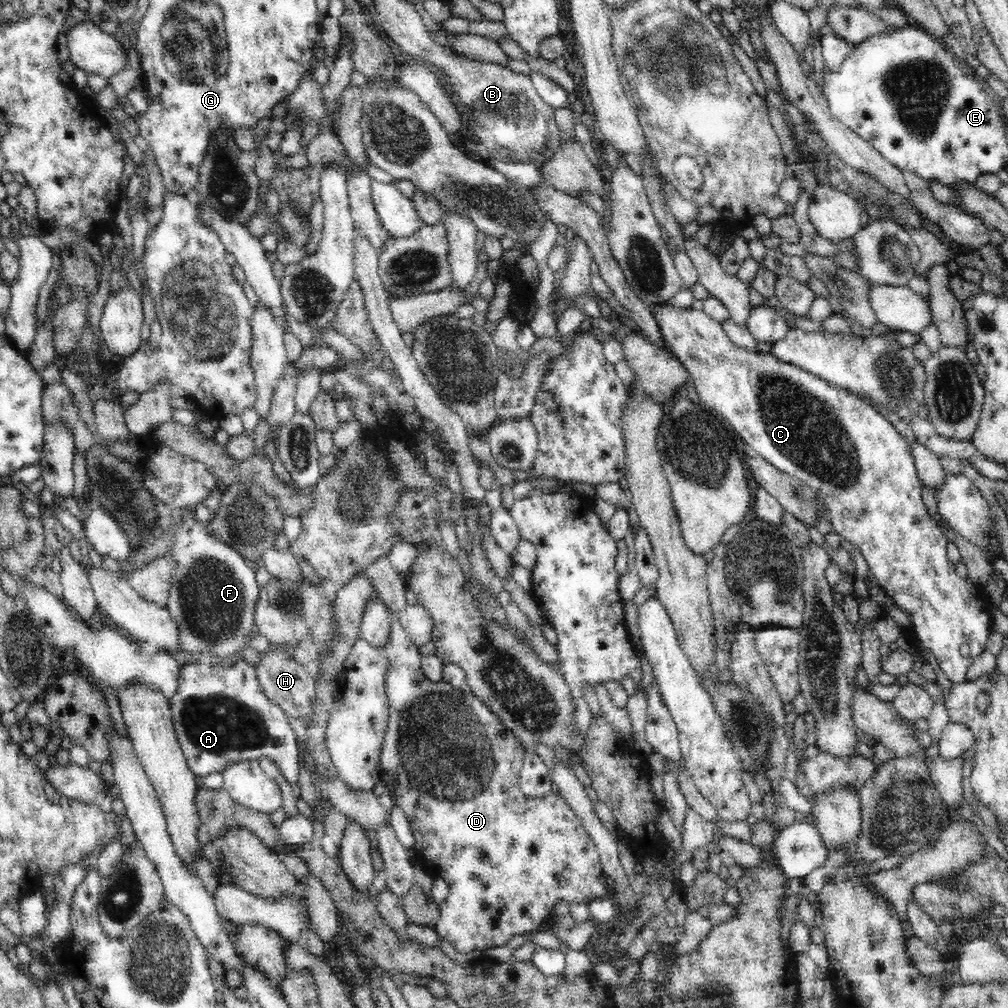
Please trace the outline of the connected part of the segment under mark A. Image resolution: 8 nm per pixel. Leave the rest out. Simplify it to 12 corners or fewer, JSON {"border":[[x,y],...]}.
{"border":[[254,666],[180,668],[171,718],[204,778],[268,758],[298,784],[297,736]]}

